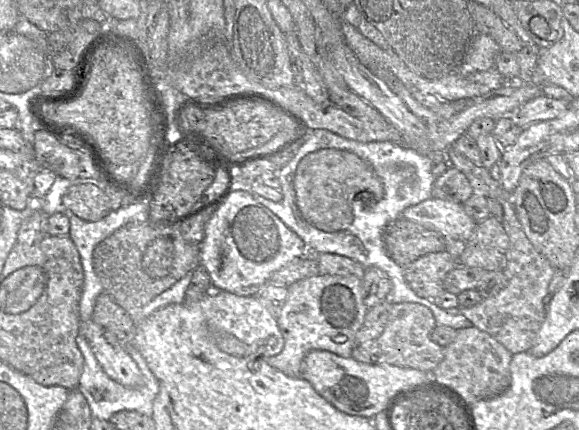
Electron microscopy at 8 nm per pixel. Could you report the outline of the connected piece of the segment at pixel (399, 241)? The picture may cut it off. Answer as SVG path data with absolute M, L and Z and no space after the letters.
M403 217L385 226L382 240L388 256L402 267L426 254L448 248L448 240L439 232Z

